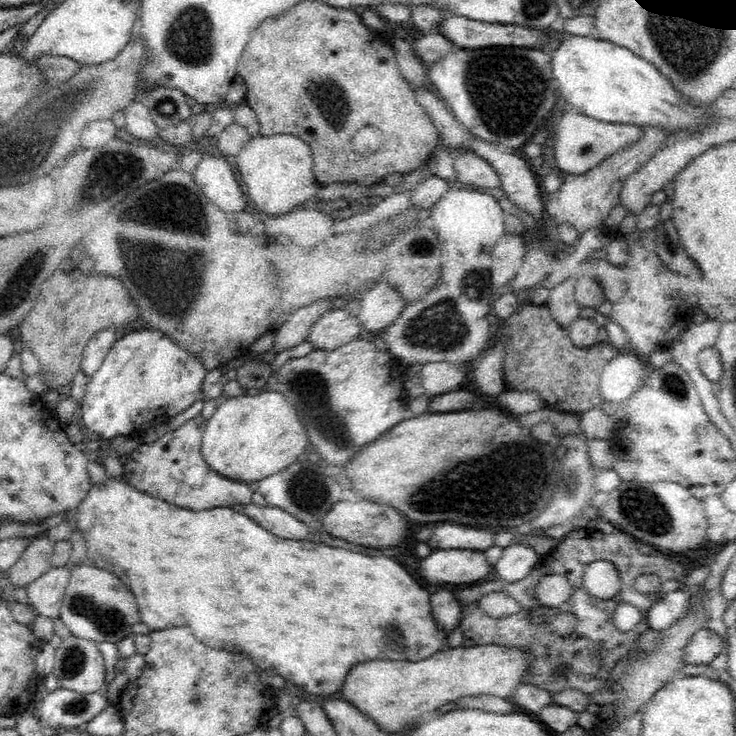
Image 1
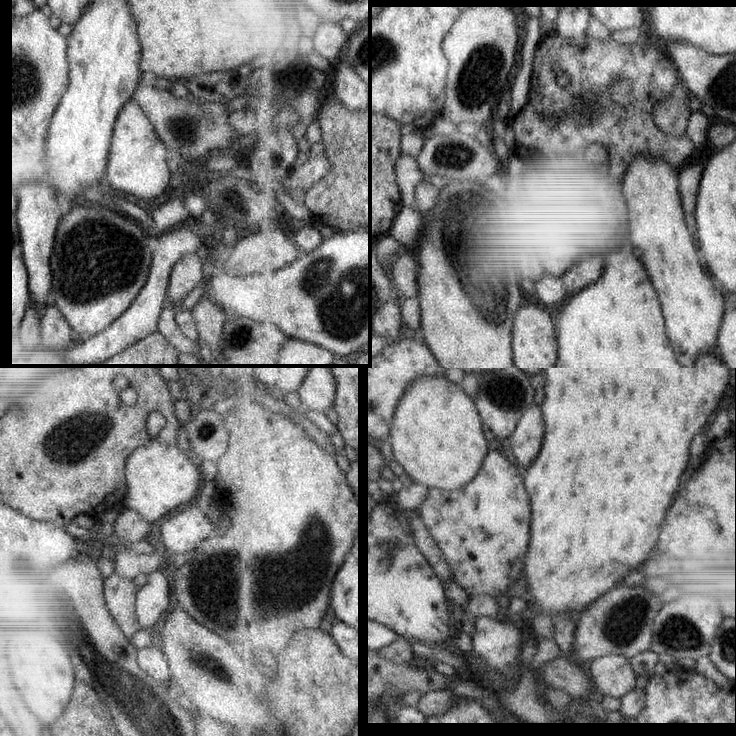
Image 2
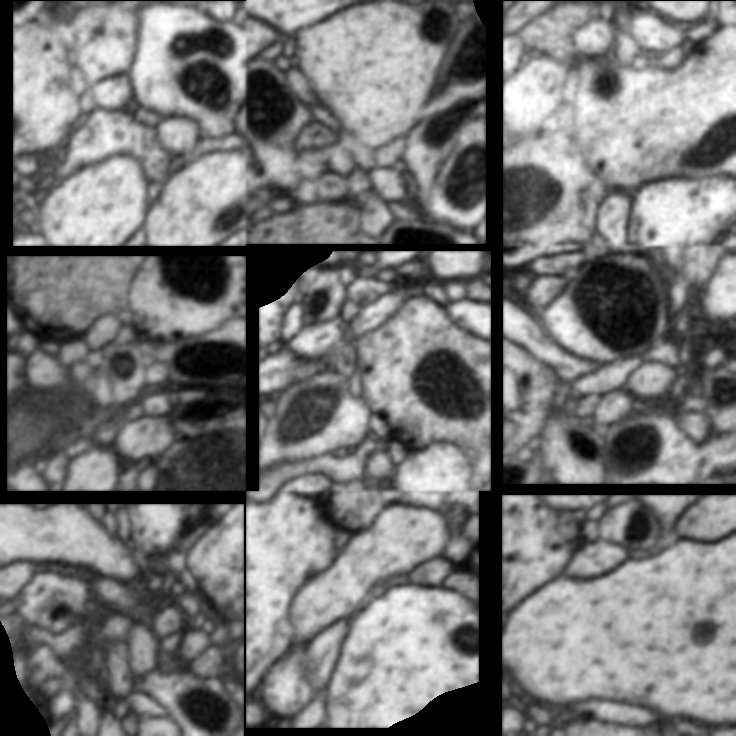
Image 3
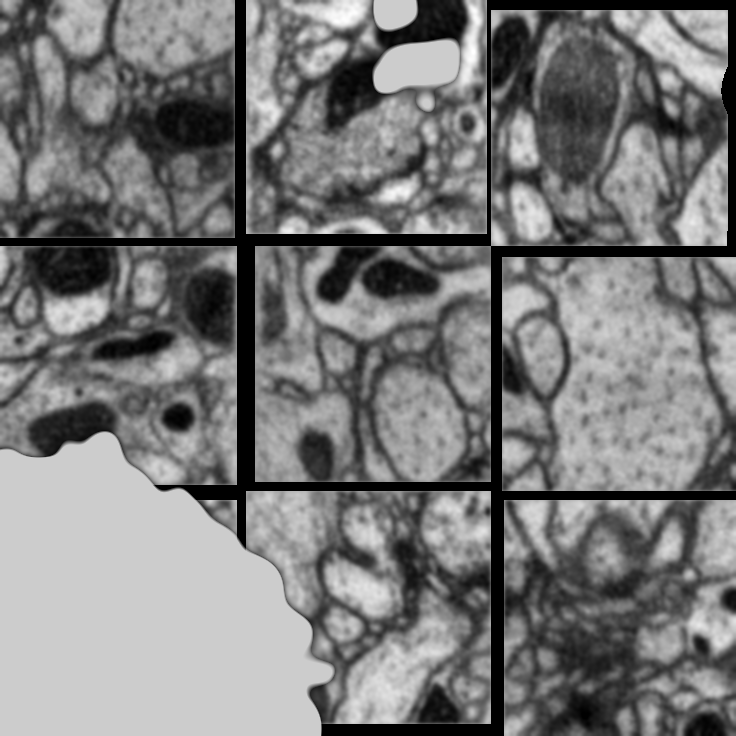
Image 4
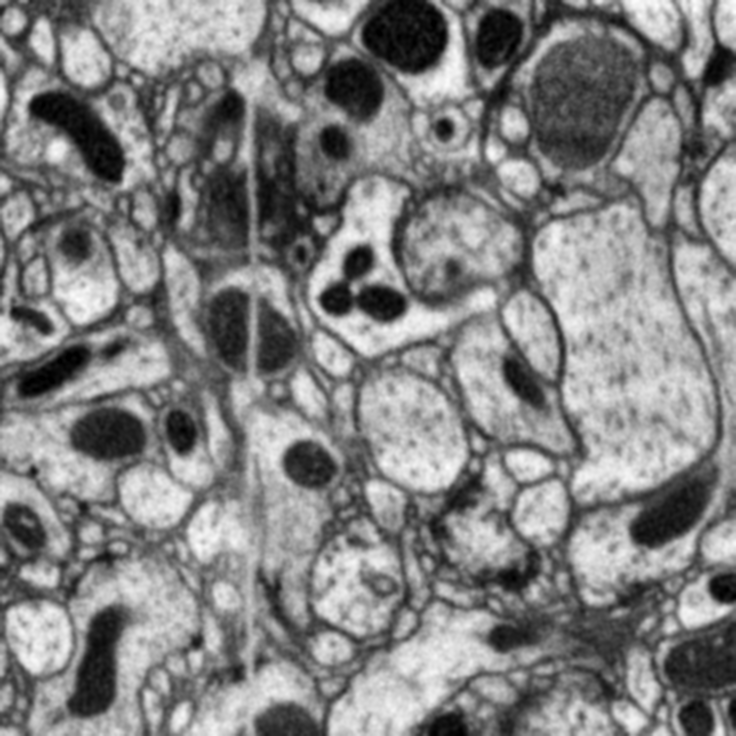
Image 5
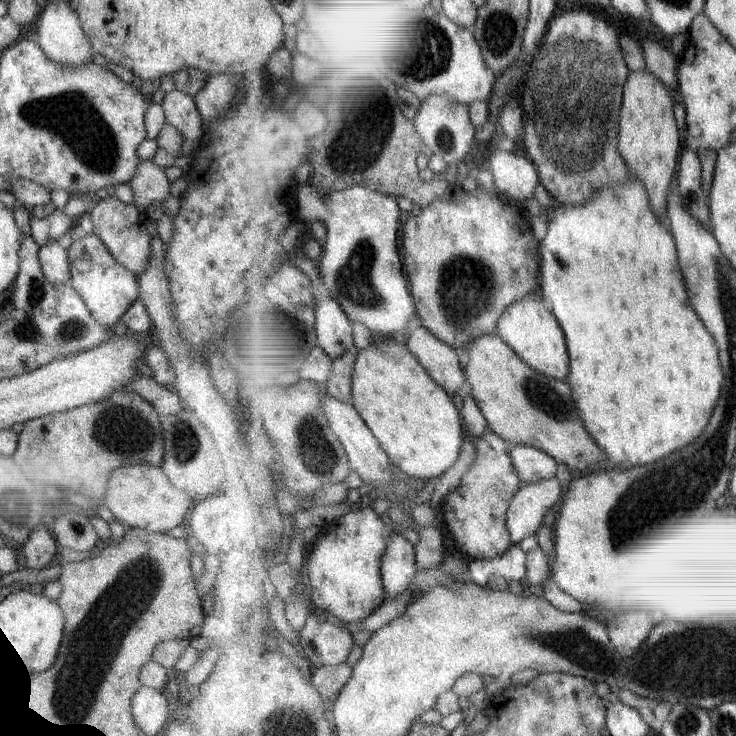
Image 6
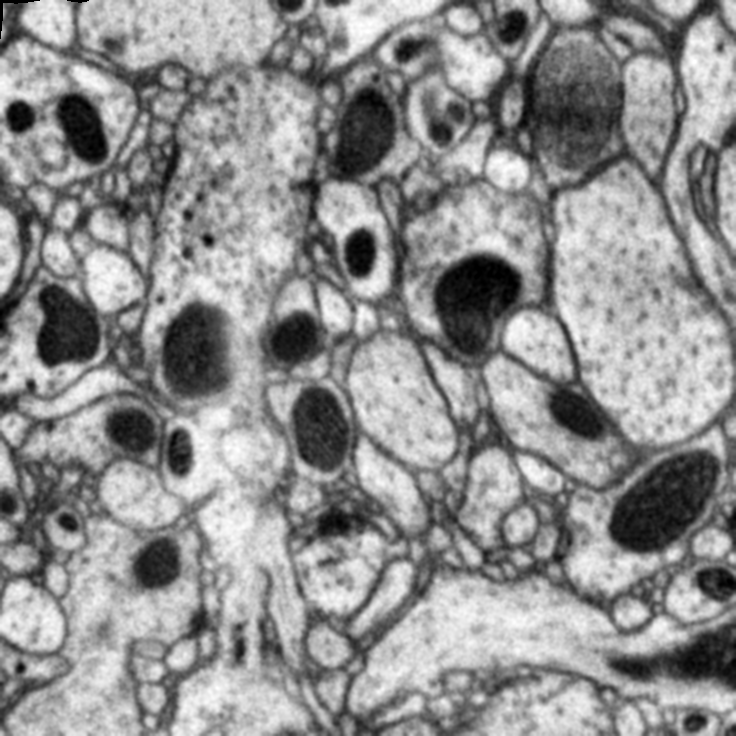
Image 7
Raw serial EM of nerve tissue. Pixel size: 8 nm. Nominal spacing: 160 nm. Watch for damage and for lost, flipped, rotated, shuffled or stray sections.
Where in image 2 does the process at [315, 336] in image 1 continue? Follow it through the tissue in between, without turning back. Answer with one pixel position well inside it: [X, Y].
[319, 391]

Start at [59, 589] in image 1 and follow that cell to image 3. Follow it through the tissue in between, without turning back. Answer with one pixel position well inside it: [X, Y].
[160, 735]

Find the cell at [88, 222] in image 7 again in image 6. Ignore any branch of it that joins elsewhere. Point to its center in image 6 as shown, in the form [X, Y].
[121, 226]

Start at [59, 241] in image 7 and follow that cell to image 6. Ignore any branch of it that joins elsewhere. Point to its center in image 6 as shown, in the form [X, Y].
[53, 259]

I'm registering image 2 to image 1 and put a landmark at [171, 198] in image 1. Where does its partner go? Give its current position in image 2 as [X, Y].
[205, 585]

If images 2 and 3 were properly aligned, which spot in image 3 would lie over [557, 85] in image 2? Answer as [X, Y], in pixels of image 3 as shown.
[223, 434]

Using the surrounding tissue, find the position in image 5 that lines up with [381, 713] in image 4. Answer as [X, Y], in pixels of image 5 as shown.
[386, 735]

